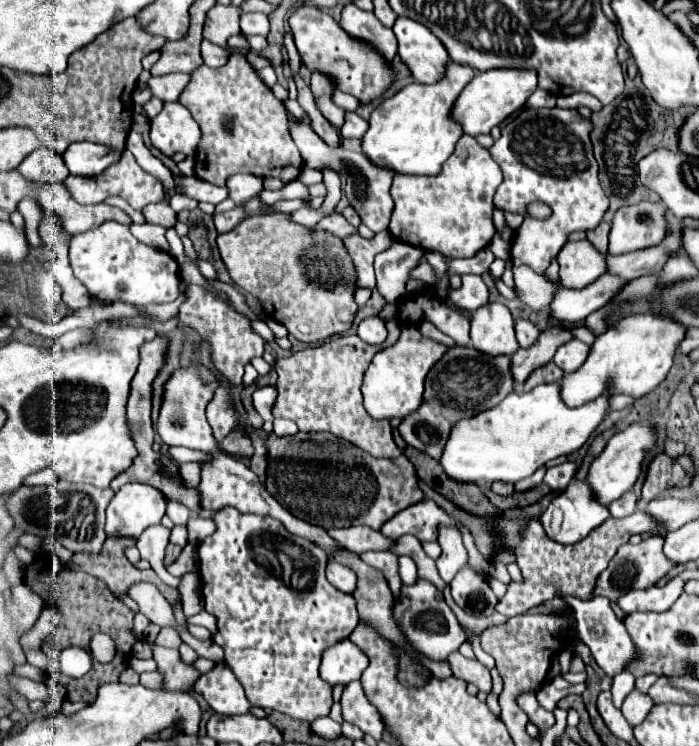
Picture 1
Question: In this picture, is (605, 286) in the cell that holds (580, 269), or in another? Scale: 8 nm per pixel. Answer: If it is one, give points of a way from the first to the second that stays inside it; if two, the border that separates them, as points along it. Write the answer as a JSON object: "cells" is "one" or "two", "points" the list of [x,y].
{"cells":"two","points":[[559,286],[581,289],[592,284],[597,278],[606,273]]}

